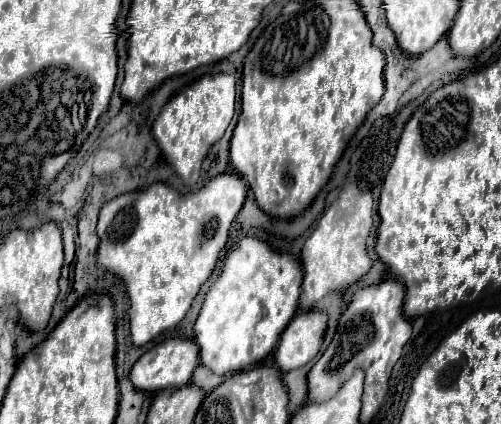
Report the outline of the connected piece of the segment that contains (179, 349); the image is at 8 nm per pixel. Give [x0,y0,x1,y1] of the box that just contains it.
[130,338,198,392]

